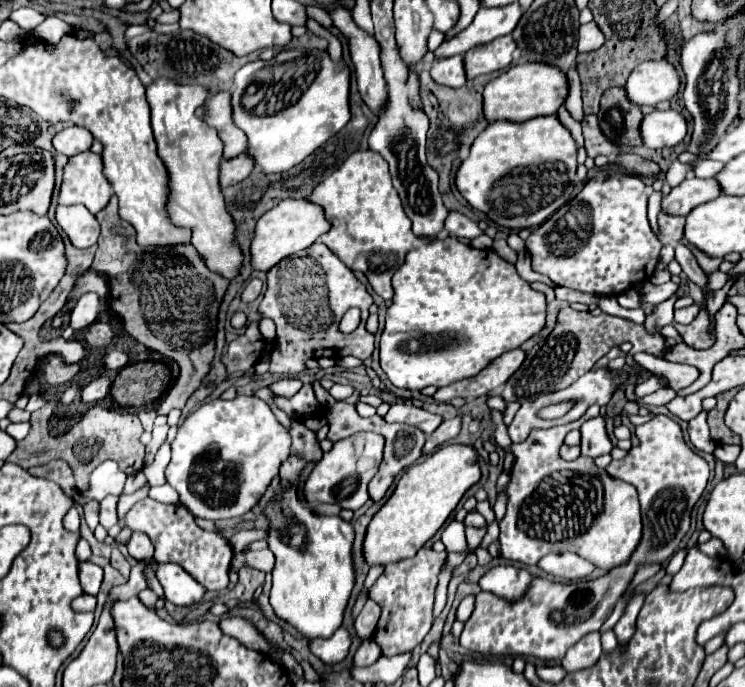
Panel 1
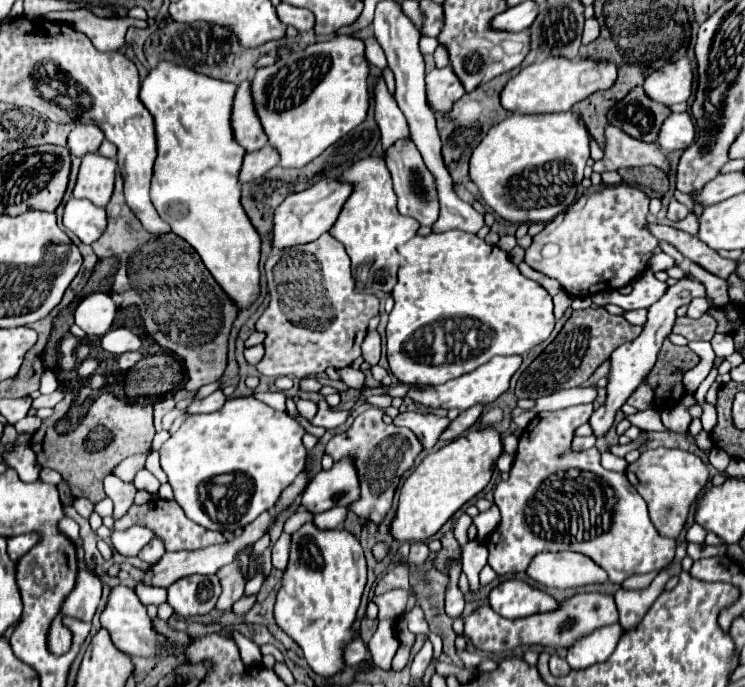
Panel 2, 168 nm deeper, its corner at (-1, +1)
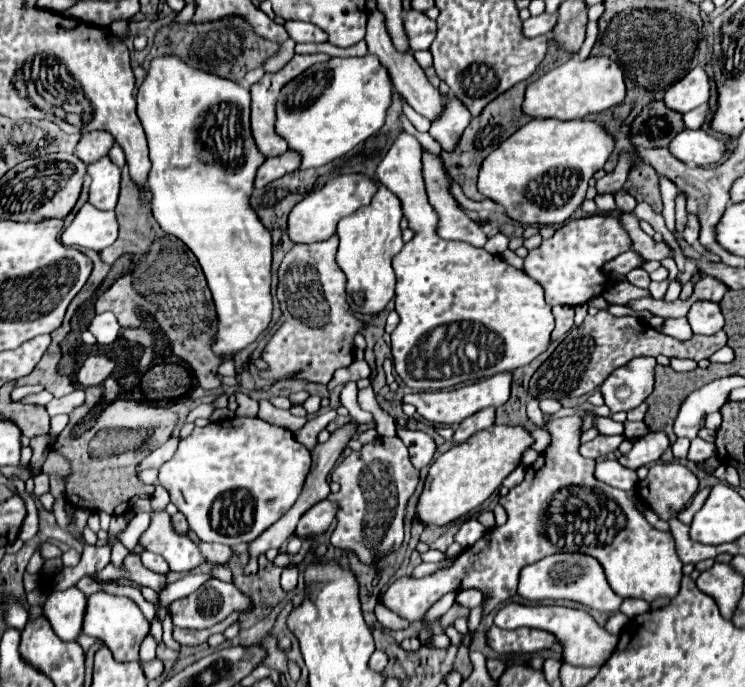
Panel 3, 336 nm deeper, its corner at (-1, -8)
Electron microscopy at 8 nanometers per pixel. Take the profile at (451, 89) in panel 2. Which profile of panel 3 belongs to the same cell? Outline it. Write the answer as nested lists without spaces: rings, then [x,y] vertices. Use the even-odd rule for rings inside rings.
[[[446,94],[444,112],[440,112],[440,120],[432,120],[432,126],[428,132],[434,140],[440,142],[444,150],[452,150],[462,136],[460,132],[464,132],[464,128],[468,126],[470,118],[472,116],[468,108],[464,108],[464,104],[460,104],[452,94]]]

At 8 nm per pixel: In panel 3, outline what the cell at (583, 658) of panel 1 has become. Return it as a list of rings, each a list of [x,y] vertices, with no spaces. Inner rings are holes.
[[[510,600],[496,612],[494,624],[504,630],[514,630],[514,626],[520,626],[520,628],[528,626],[528,628],[540,628],[540,630],[552,632],[564,644],[564,652],[562,652],[564,662],[572,666],[582,666],[582,668],[602,666],[618,644],[618,636],[598,626],[588,612],[566,608],[566,606],[524,606]]]

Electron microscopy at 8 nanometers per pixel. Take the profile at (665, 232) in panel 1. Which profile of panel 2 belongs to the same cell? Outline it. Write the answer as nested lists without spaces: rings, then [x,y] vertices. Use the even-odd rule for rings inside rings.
[[[672,199],[670,201],[670,207],[668,207],[668,219],[670,221],[680,221],[680,219],[684,219],[688,215],[688,209],[682,205],[682,203],[678,203],[676,199]]]

